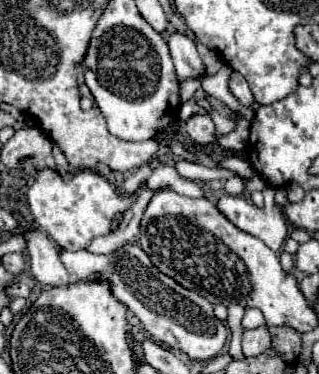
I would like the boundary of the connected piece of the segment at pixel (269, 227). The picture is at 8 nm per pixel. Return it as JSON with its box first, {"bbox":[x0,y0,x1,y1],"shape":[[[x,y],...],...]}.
{"bbox":[216,186,288,252],"shape":[[[266,186],[262,194],[266,200],[264,208],[256,208],[250,200],[242,196],[230,196],[230,194],[224,194],[216,202],[216,208],[236,228],[260,238],[274,252],[280,252],[288,236],[288,222],[282,218],[282,212],[280,212],[282,208],[274,204],[274,188]]]}

